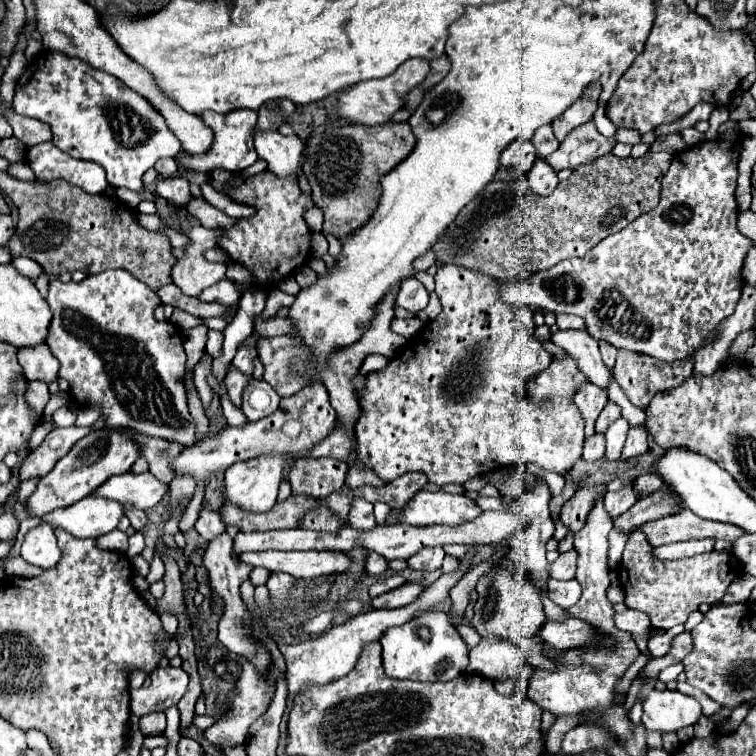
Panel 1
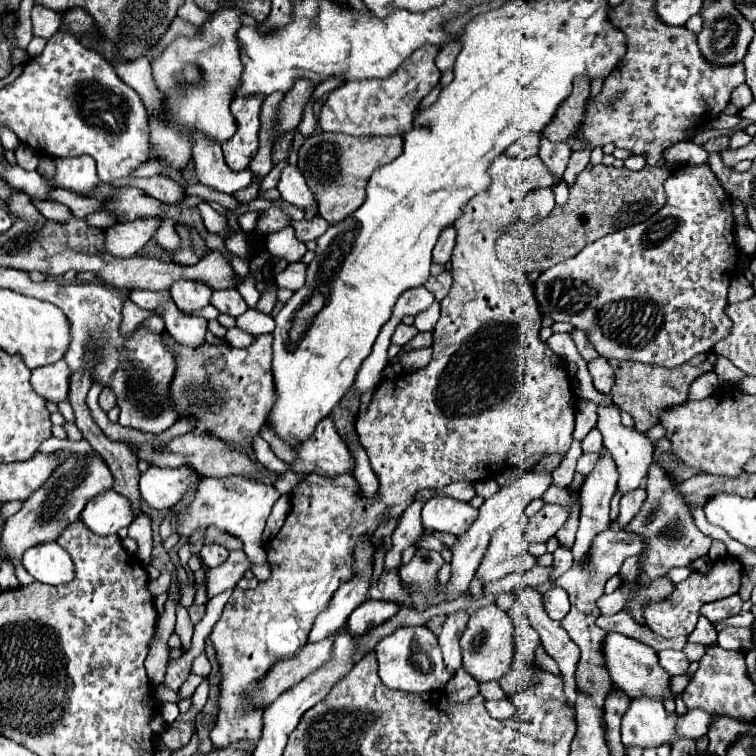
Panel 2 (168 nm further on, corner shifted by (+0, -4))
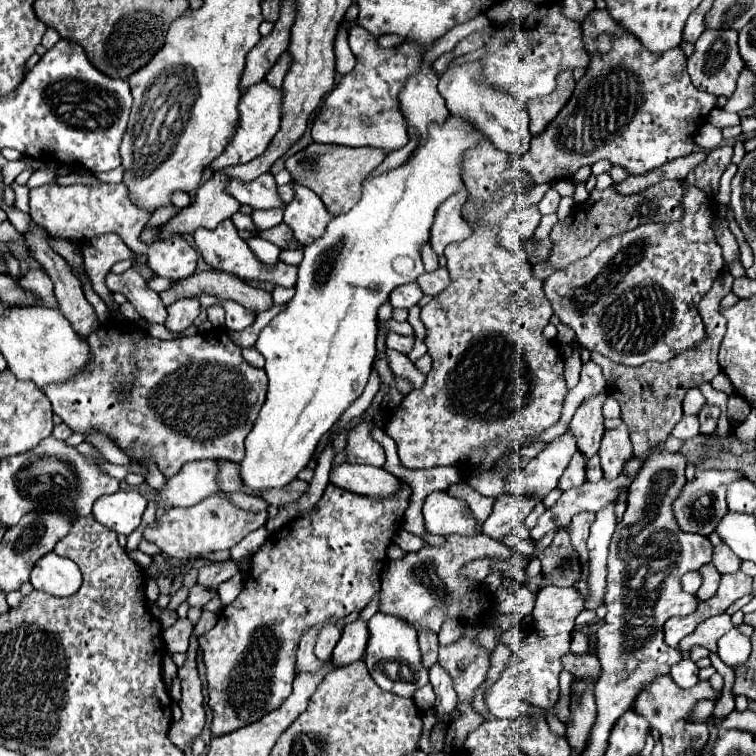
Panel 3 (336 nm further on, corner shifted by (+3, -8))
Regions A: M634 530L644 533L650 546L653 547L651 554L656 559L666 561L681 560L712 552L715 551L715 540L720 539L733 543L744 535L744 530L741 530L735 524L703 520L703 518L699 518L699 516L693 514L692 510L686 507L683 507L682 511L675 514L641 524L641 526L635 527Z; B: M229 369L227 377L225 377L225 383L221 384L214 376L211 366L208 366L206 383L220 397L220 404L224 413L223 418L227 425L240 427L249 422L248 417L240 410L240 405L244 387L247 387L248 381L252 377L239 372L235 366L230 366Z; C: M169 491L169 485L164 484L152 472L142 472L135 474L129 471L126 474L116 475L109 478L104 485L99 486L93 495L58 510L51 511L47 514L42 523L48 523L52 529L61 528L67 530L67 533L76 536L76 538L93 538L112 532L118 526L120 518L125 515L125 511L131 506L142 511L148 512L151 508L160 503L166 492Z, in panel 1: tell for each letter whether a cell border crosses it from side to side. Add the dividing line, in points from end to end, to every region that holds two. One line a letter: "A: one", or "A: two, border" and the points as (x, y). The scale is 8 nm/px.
A: two, border (715, 539), (713, 537), (685, 539), (657, 545), (653, 548)
B: two, border (224, 384), (229, 399), (239, 408)
C: two, border (93, 495), (115, 500), (125, 510)

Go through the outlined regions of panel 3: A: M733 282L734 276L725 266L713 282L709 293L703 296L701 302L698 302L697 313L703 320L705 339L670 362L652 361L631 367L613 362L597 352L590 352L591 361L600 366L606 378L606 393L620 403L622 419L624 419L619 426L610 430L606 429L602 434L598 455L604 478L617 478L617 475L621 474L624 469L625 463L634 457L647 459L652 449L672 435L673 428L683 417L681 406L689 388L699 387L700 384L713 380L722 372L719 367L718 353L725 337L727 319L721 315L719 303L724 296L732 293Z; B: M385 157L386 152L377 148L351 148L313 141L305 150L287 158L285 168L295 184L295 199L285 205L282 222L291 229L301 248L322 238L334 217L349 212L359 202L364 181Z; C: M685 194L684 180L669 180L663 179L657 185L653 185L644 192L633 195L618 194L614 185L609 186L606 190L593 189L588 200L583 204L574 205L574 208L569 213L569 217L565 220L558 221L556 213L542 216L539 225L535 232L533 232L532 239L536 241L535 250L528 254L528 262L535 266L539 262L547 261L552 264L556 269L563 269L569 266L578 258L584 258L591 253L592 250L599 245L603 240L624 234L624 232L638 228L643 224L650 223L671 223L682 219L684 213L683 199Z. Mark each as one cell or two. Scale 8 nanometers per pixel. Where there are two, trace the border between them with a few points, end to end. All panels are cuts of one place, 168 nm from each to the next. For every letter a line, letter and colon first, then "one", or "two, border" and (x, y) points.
A: two, border (623, 421), (628, 427), (631, 449), (634, 456)
B: two, border (295, 184), (298, 183), (311, 189), (334, 216)
C: two, border (557, 220), (549, 234), (551, 250), (546, 260)

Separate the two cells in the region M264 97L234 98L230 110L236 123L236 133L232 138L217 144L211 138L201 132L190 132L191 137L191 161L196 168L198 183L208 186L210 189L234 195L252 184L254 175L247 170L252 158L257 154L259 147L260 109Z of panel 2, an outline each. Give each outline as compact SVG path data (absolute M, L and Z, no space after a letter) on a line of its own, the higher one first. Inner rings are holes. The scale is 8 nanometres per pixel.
M264 97L234 98L230 105L237 129L234 136L221 145L224 160L230 170L246 170L257 154L263 101Z
M190 132L190 137L191 161L196 168L198 183L231 195L252 184L255 176L250 170L236 172L228 169L221 144L217 144L201 132Z

